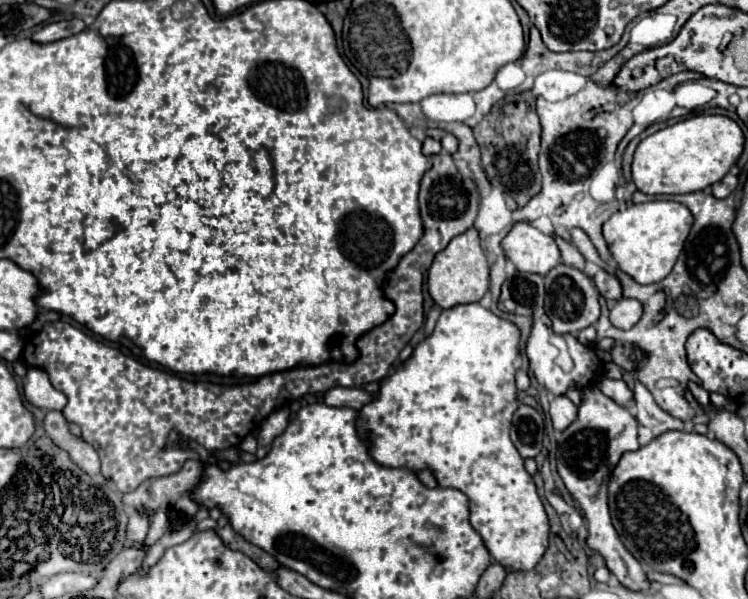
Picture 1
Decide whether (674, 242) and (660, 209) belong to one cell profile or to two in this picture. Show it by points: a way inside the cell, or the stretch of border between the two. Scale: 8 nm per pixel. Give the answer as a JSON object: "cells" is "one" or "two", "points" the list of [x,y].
{"cells":"one","points":[[669,225]]}

